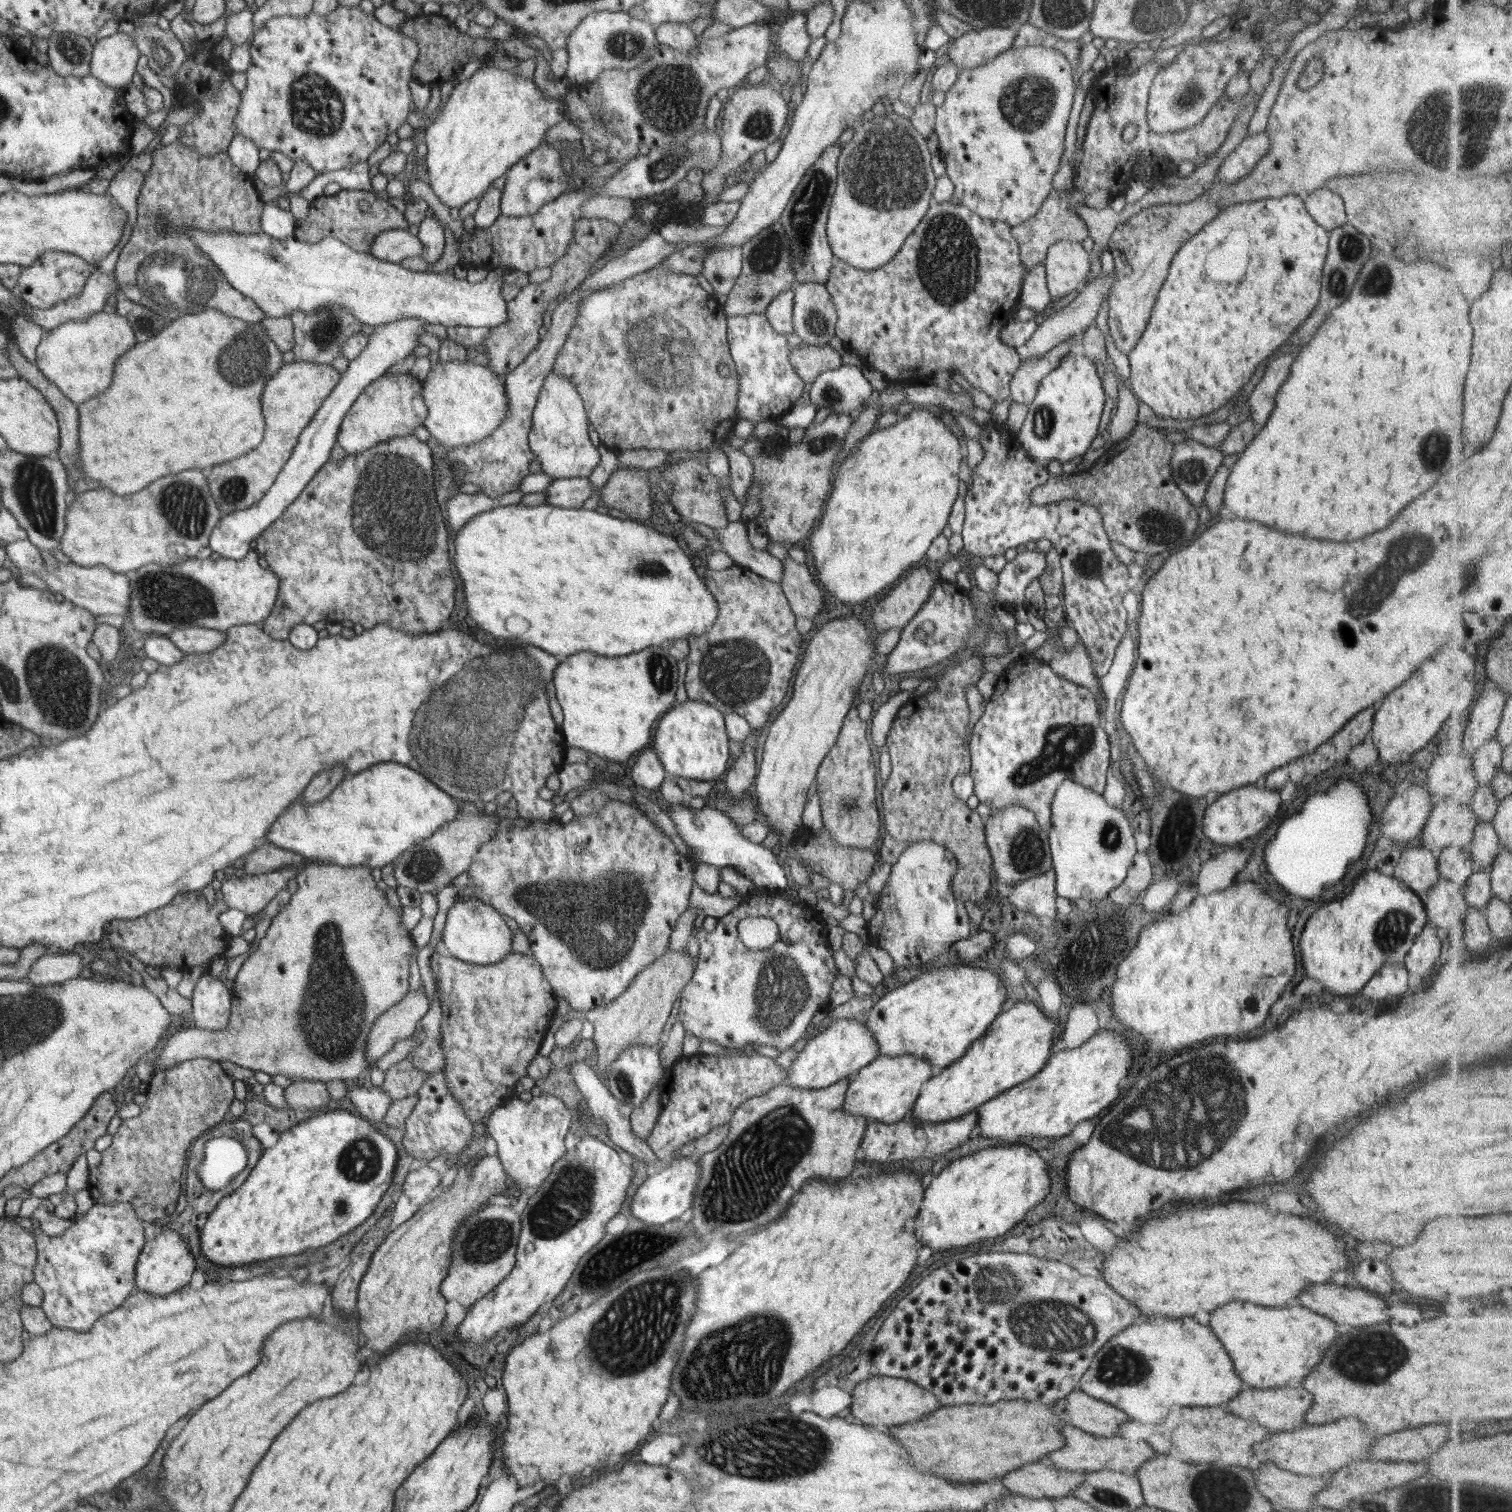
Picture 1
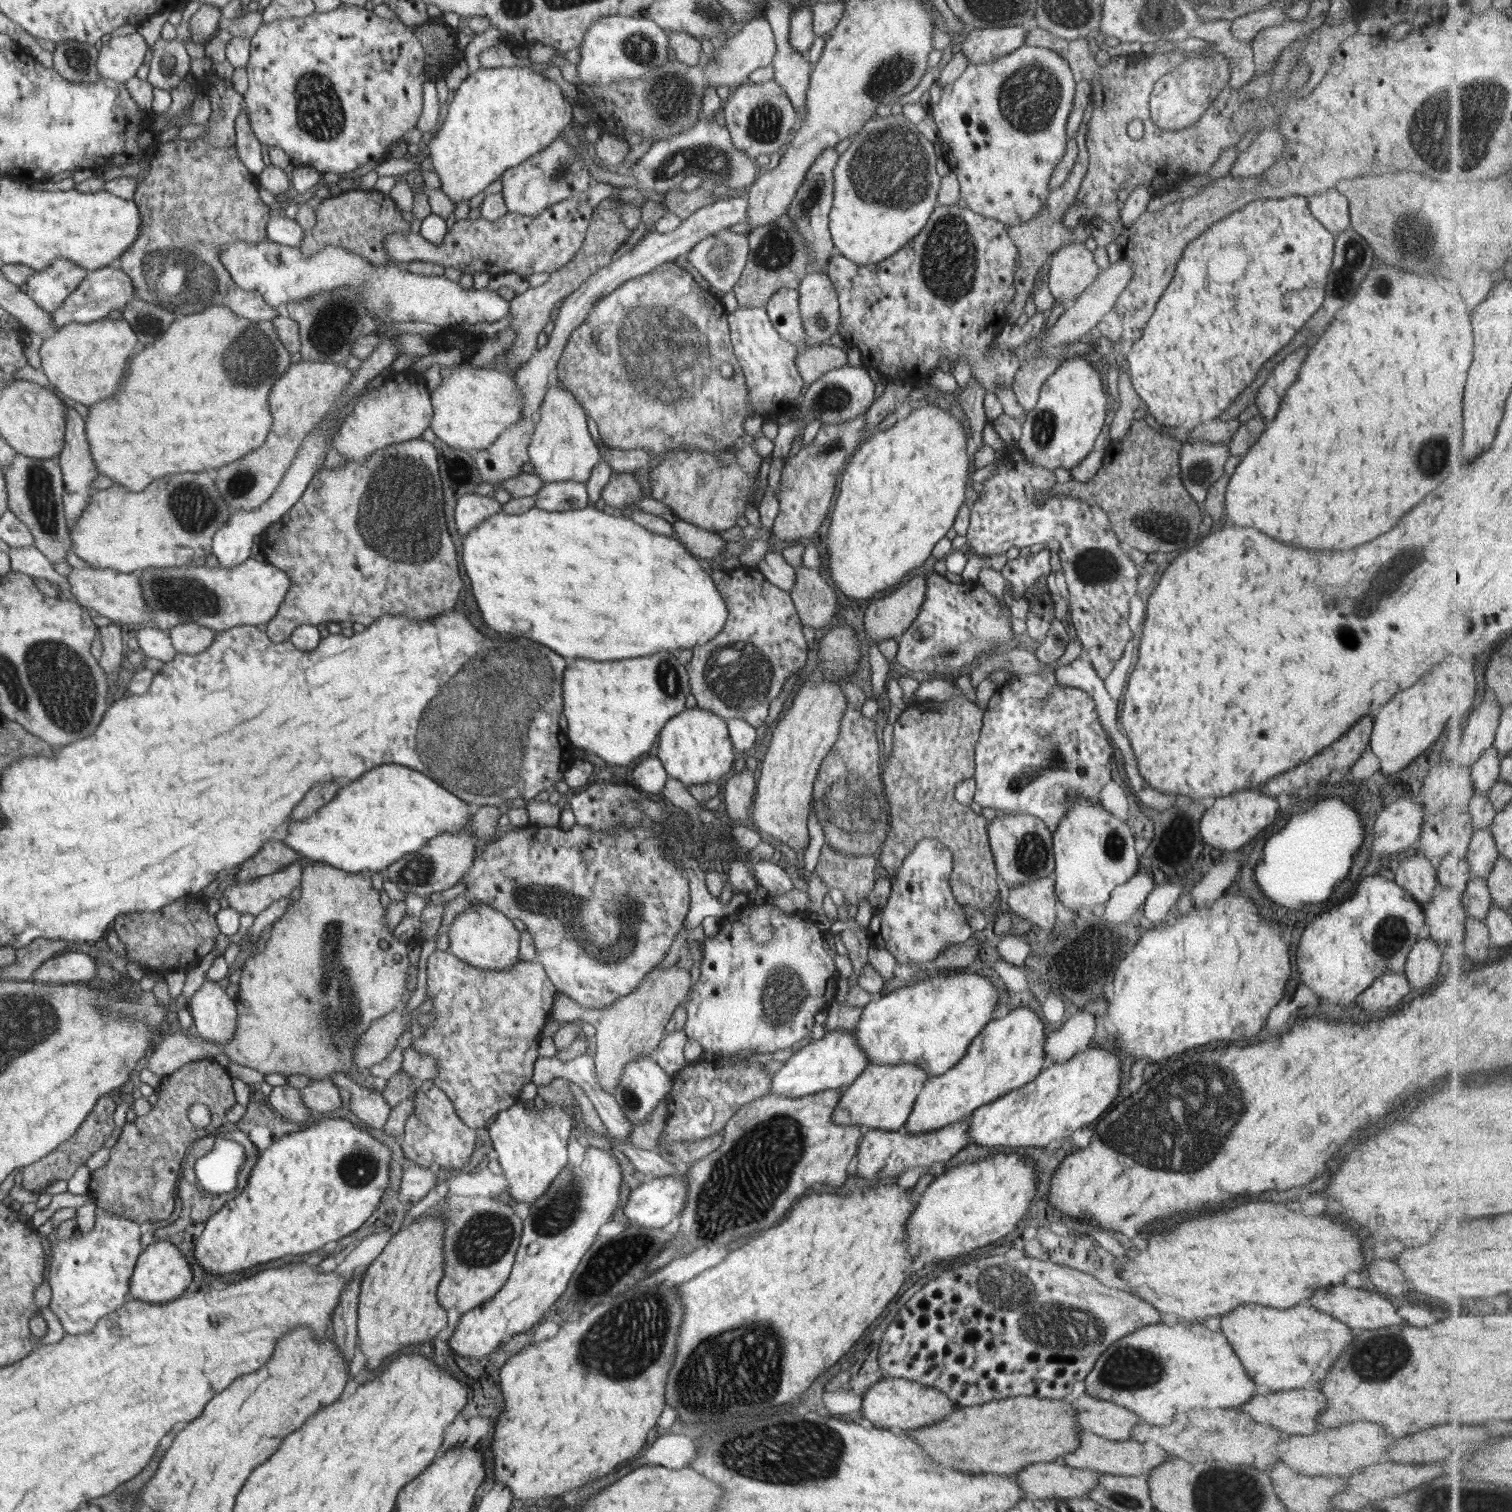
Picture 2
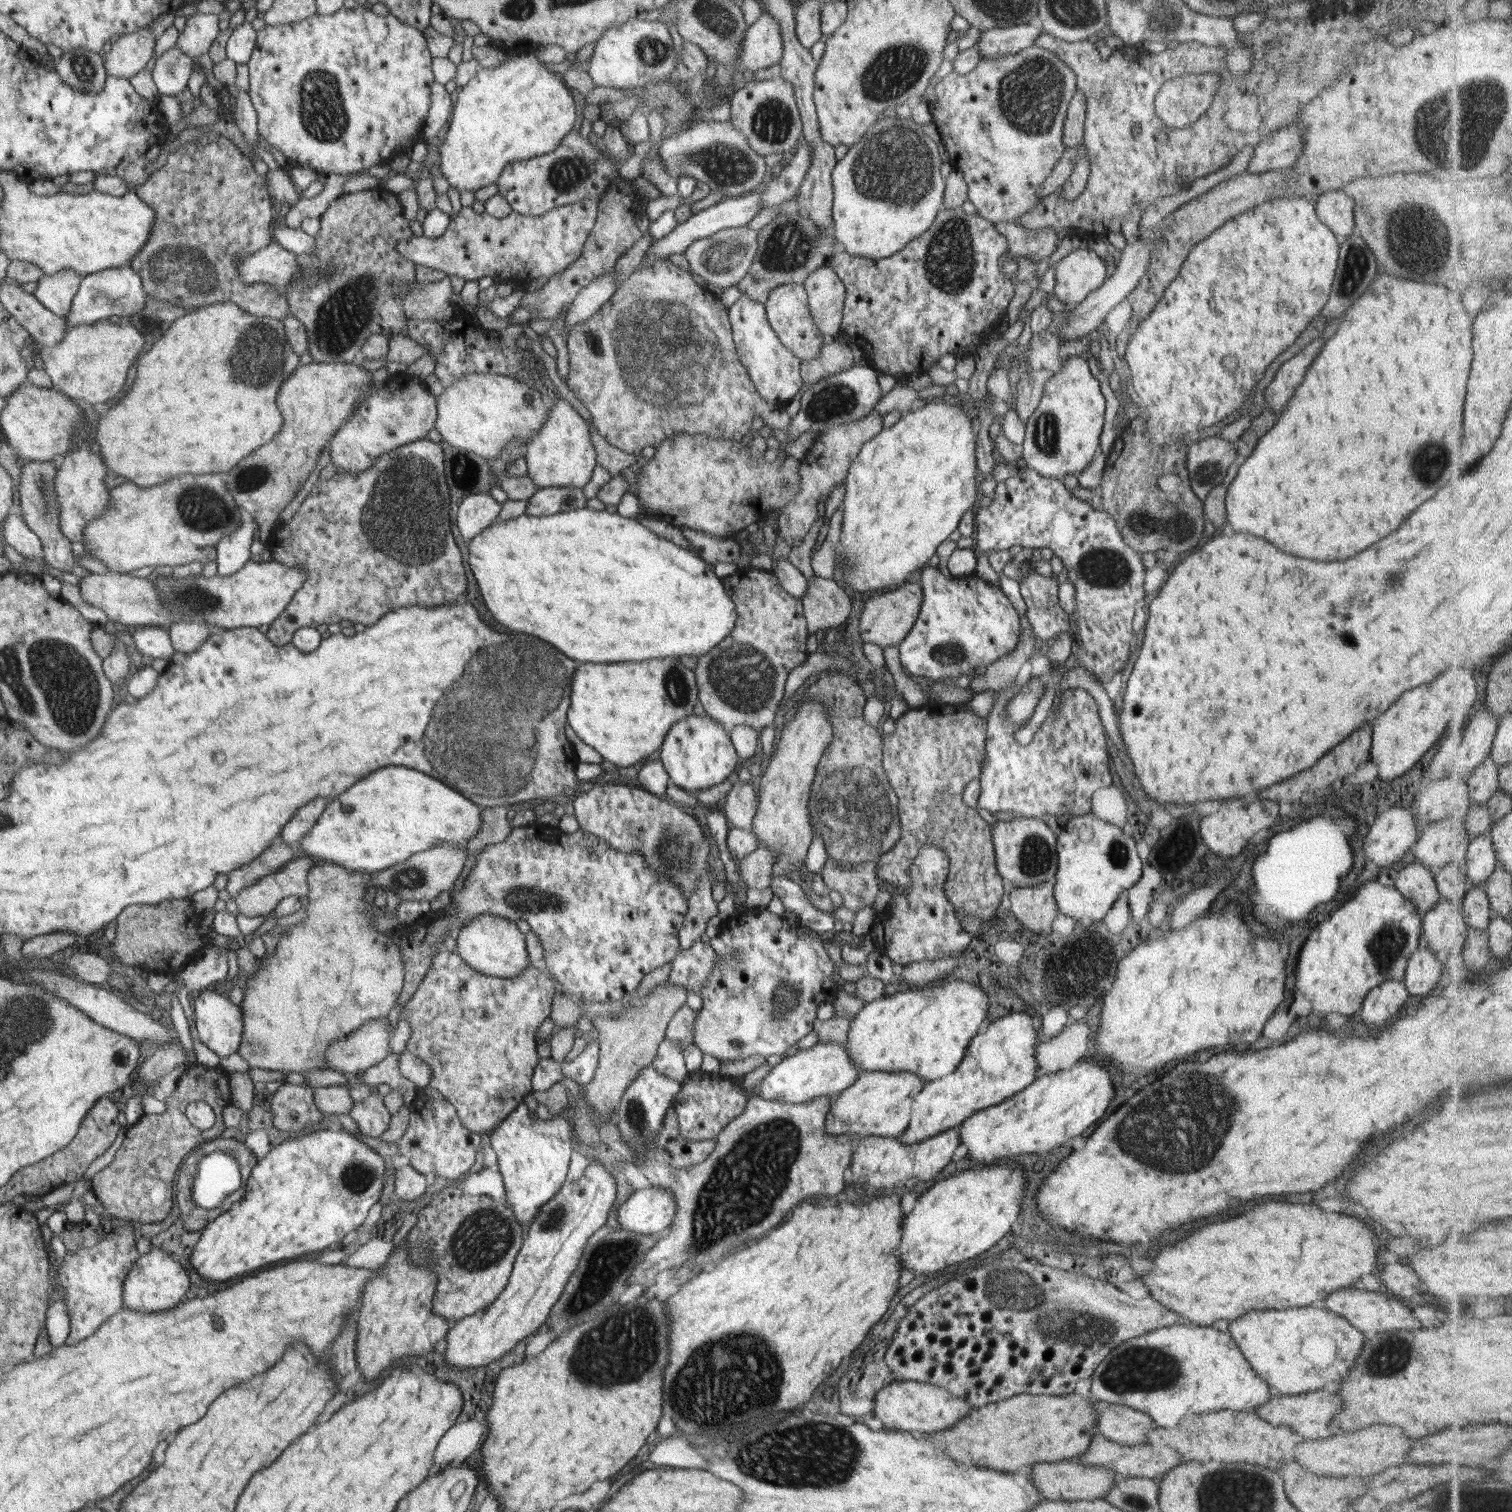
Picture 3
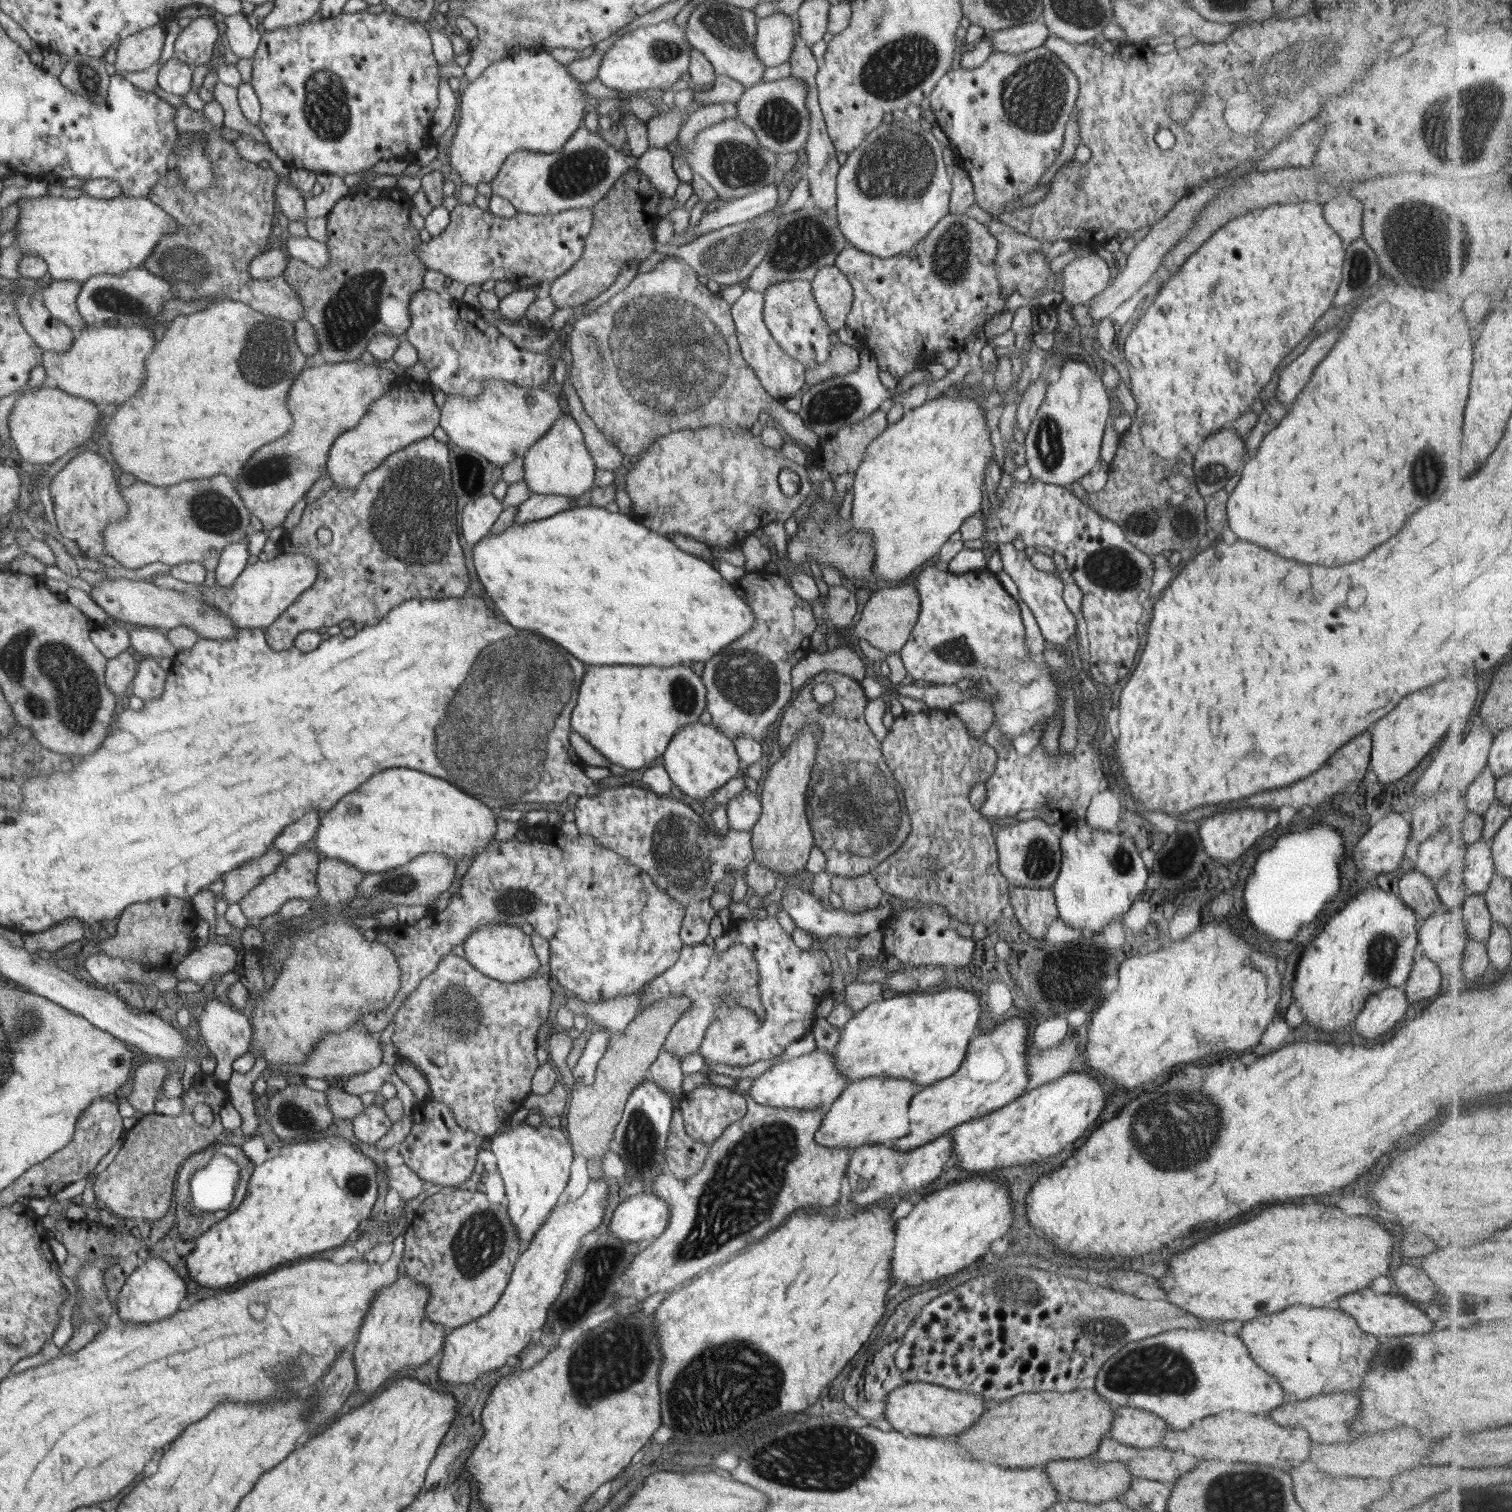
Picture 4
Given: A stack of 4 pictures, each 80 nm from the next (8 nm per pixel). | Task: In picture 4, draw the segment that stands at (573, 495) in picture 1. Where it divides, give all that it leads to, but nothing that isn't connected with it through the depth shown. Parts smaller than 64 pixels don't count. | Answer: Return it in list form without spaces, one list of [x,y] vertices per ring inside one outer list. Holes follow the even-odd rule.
[[[533,494],[517,506],[514,523],[526,523],[550,518],[562,511],[568,511],[570,504],[579,496],[560,496],[559,494]]]

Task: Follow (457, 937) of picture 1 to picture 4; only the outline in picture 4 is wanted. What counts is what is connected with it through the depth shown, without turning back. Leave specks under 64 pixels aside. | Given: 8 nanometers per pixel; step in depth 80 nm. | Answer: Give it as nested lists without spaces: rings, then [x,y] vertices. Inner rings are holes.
[[[498,923],[480,926],[471,934],[463,947],[465,958],[476,967],[476,970],[490,978],[499,979],[500,982],[522,981],[546,969],[535,953],[531,936],[525,934],[521,927],[514,925]]]

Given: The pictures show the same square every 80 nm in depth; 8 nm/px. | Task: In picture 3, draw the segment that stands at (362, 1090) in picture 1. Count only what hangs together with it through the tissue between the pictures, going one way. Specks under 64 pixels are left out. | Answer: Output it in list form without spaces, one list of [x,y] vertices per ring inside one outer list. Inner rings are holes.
[[[372,1093],[366,1100],[356,1103],[350,1114],[358,1124],[362,1137],[376,1138],[388,1128],[392,1111],[385,1106],[380,1095]]]

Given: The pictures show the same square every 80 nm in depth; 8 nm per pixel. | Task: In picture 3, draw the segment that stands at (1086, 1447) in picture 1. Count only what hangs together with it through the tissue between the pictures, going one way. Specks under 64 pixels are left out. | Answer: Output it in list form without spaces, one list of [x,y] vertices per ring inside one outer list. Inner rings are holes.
[[[1096,1433],[1092,1437],[1092,1442],[1088,1450],[1084,1454],[1076,1456],[1074,1460],[1083,1465],[1102,1465],[1108,1467],[1109,1469],[1115,1470],[1120,1477],[1130,1476],[1155,1480],[1160,1479],[1161,1476],[1166,1474],[1174,1466],[1178,1466],[1184,1462],[1182,1454],[1178,1454],[1172,1448],[1156,1448],[1156,1446],[1152,1446],[1150,1443],[1132,1444],[1130,1448],[1126,1445],[1126,1448],[1124,1448],[1124,1445],[1121,1443],[1108,1440],[1100,1433]]]

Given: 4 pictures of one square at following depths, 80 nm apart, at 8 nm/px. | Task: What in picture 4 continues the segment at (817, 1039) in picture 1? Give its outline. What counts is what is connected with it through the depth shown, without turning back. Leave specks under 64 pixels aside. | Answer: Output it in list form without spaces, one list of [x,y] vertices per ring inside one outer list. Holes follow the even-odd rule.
[[[816,1048],[796,1059],[772,1065],[760,1077],[756,1077],[748,1093],[762,1106],[829,1110],[848,1084],[850,1084],[849,1080],[836,1068],[833,1051],[826,1052]]]

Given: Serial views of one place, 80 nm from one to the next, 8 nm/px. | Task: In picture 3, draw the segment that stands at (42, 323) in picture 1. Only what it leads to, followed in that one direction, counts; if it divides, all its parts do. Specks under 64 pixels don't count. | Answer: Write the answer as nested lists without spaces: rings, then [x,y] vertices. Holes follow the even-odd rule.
[[[128,265],[94,272],[83,278],[79,293],[71,303],[70,313],[64,320],[70,328],[75,325],[94,325],[99,321],[108,320],[111,316],[123,318],[127,322],[132,315],[142,313],[148,298],[149,296],[142,290],[142,278],[134,274],[134,270]]]

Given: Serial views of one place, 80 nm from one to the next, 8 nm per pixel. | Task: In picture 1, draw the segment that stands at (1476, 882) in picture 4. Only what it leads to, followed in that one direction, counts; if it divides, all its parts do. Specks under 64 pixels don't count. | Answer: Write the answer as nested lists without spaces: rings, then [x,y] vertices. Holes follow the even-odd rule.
[[[1482,821],[1476,833],[1475,841],[1470,847],[1473,857],[1478,861],[1478,865],[1482,867],[1481,871],[1492,873],[1494,863],[1504,851],[1502,837],[1493,822]]]

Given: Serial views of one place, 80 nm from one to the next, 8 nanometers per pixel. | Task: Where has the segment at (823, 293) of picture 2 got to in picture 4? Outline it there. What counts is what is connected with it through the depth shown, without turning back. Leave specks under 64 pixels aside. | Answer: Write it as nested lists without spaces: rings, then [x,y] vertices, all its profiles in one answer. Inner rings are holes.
[[[834,265],[823,267],[810,280],[810,286],[824,322],[833,332],[843,328],[853,302],[853,289],[848,278]]]

